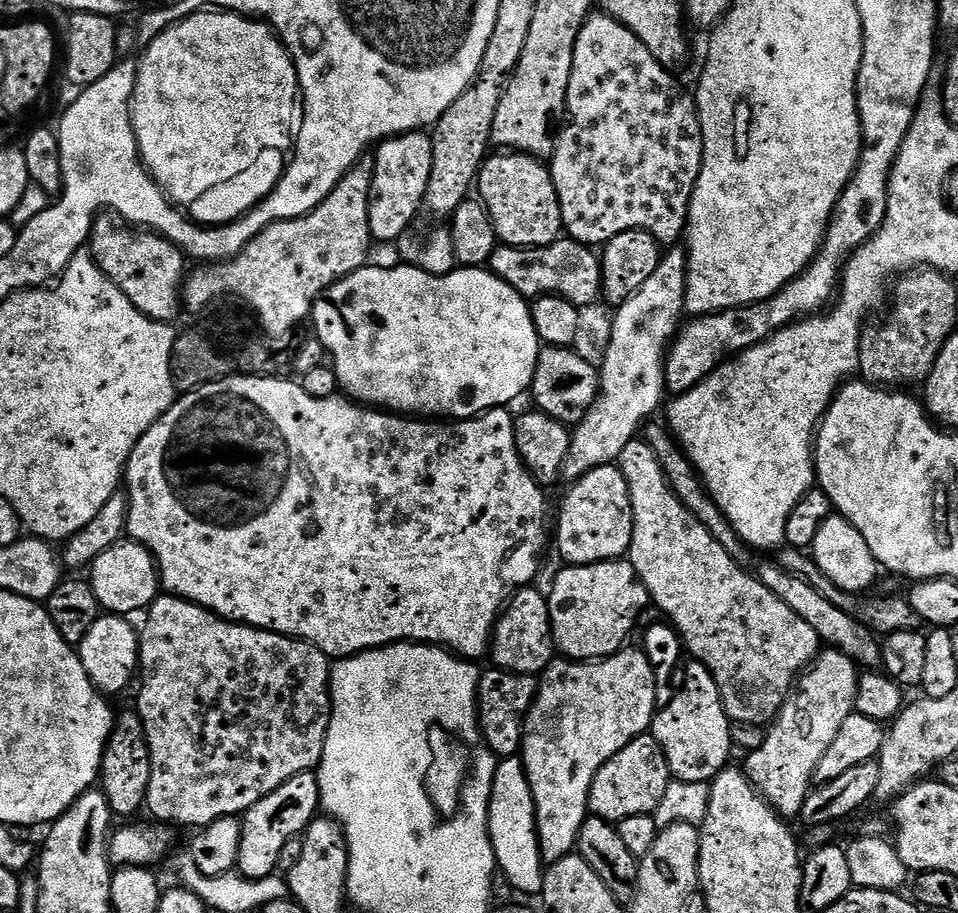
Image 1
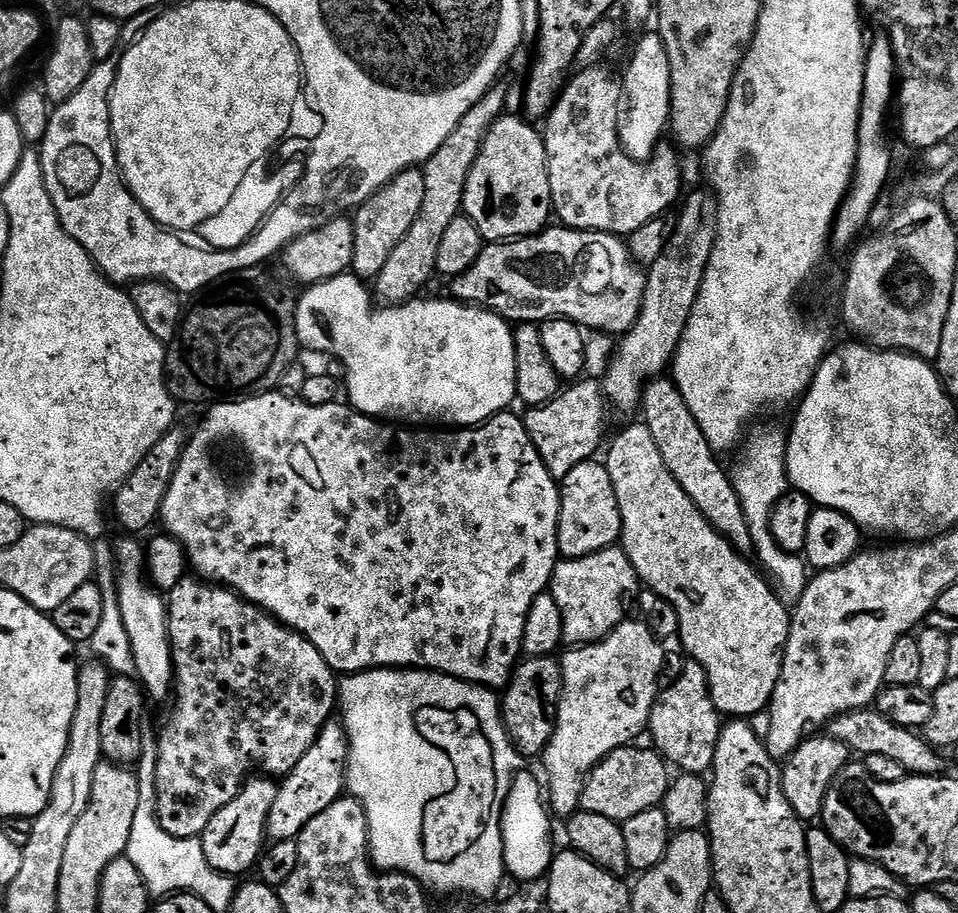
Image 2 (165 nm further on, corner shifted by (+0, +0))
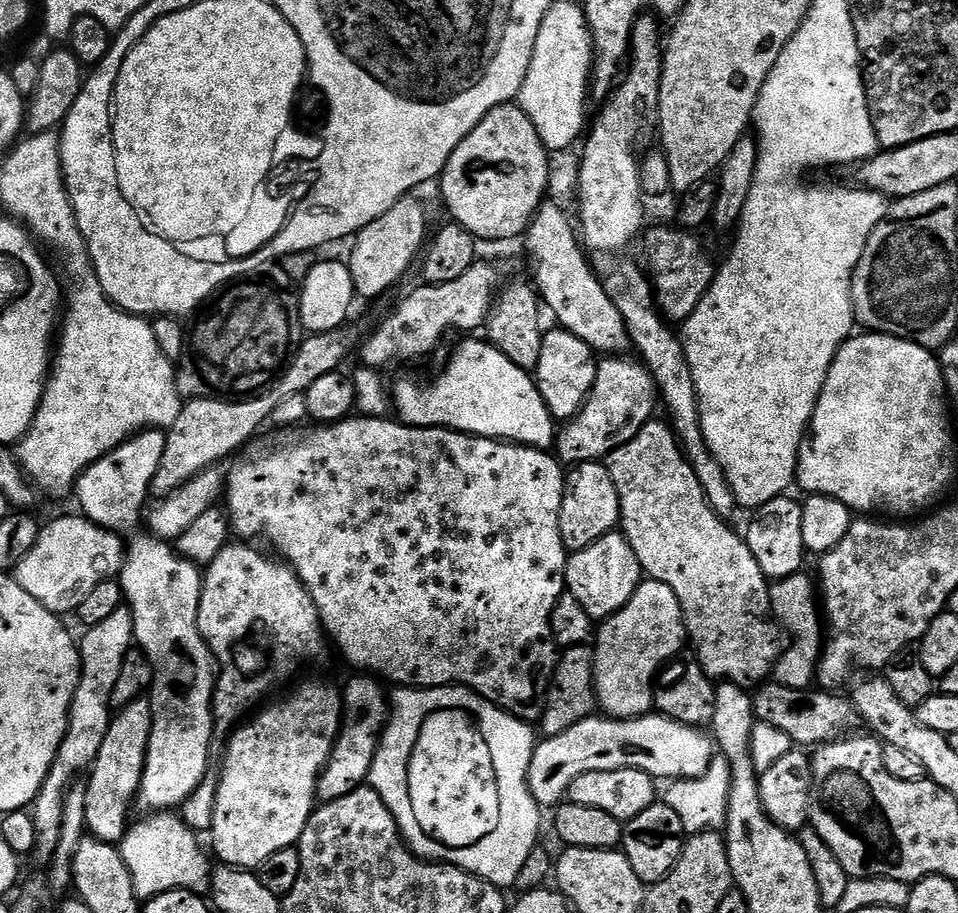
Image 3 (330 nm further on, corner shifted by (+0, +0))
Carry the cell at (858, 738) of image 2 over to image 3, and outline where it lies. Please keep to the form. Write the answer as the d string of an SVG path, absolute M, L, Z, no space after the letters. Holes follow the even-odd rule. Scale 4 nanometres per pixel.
M774 680L765 681L753 693L753 715L759 723L782 730L792 740L793 745L802 748L816 748L851 733L852 723L857 723L858 720L856 708L851 701L836 696L840 694L824 690L812 691L808 688L786 687Z

